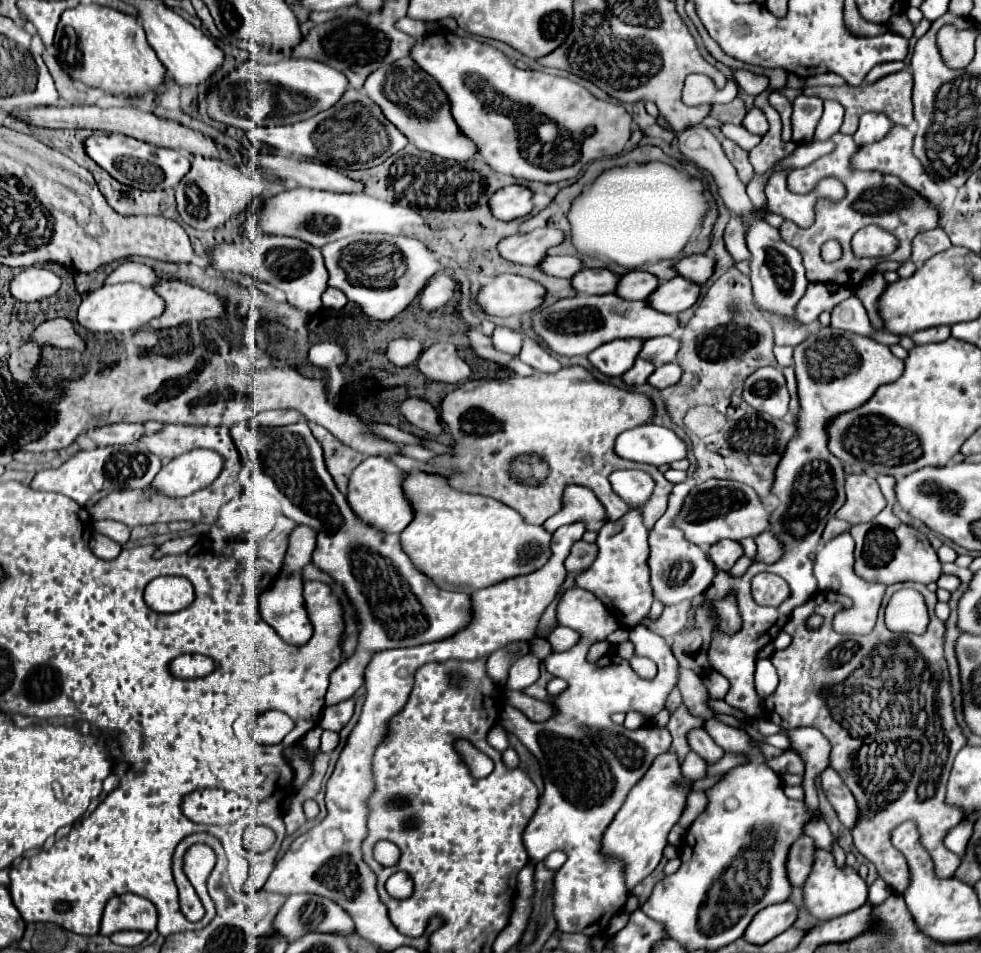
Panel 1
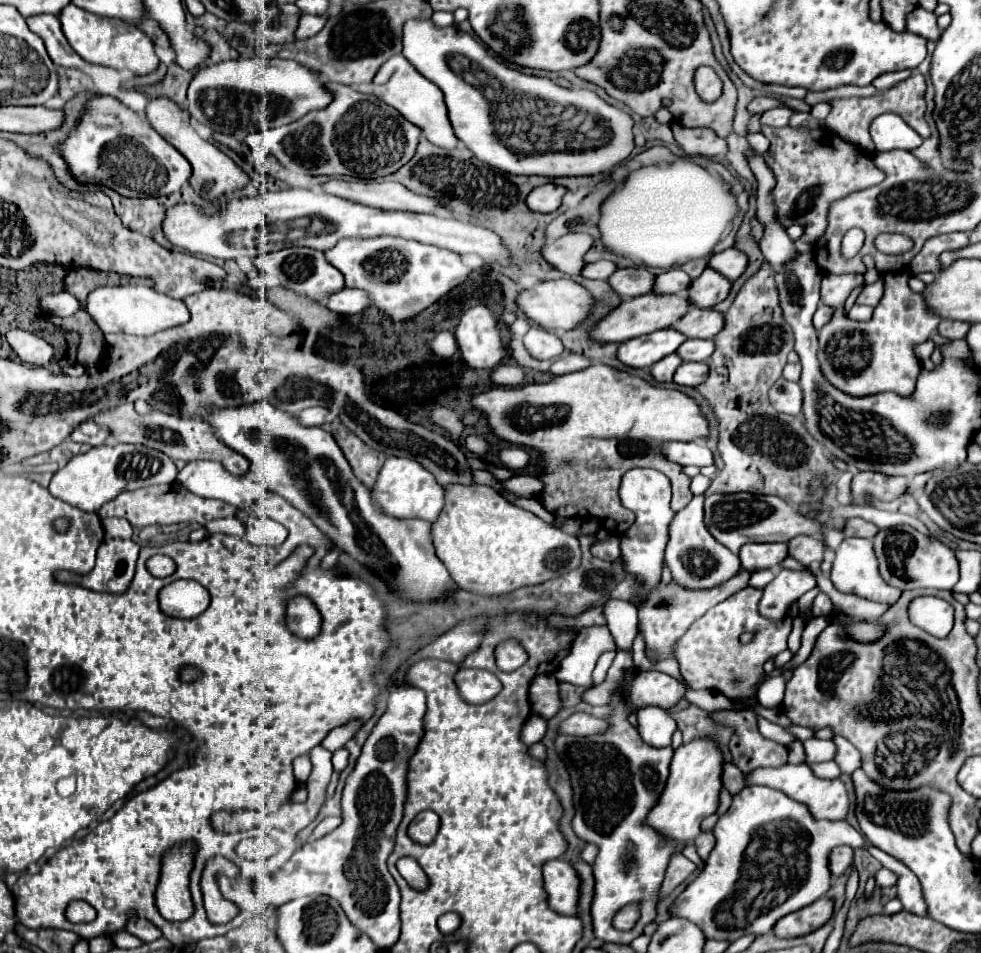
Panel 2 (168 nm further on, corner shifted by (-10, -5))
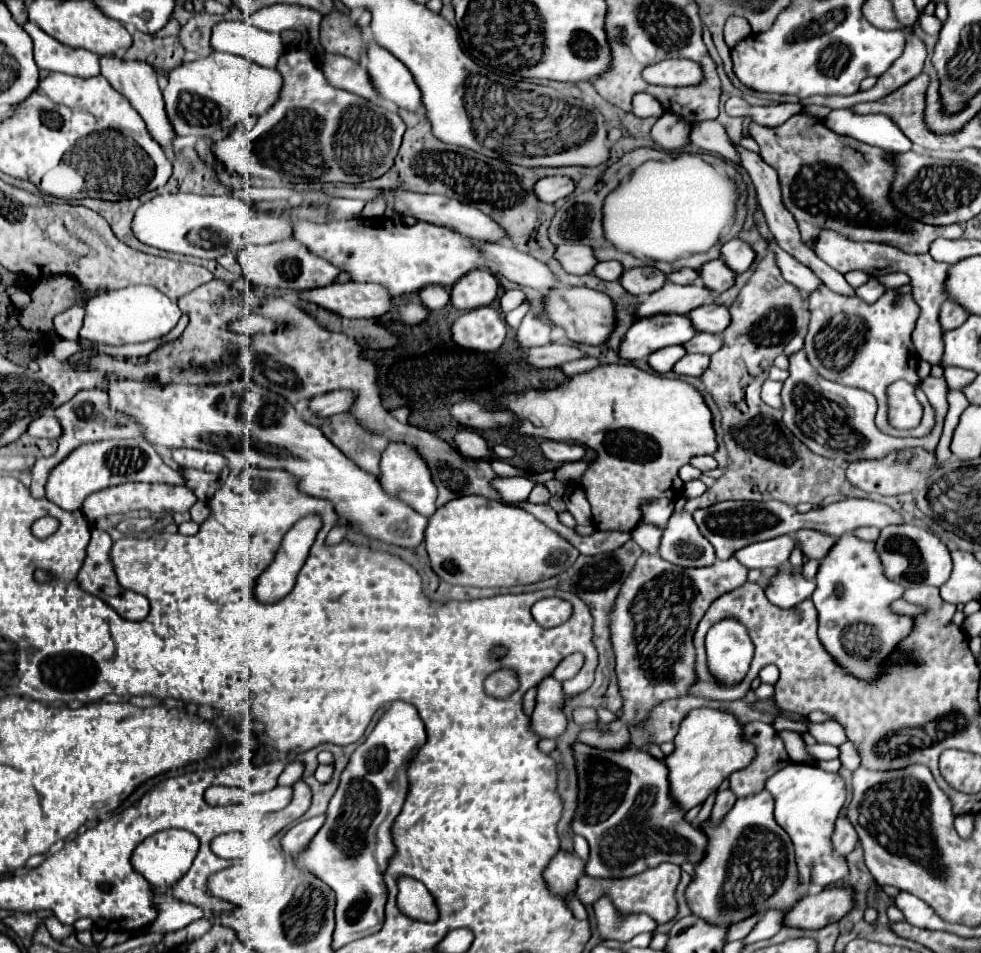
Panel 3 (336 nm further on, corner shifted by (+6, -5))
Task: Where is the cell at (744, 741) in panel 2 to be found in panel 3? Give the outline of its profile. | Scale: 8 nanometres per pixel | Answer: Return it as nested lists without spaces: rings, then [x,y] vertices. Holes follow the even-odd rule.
[[[746,723],[744,733],[748,741],[756,745],[758,757],[752,761],[750,767],[730,775],[730,791],[736,797],[760,793],[764,789],[764,781],[768,781],[772,773],[784,769],[784,765],[790,765],[790,757],[784,749],[784,741],[780,741],[772,725]]]

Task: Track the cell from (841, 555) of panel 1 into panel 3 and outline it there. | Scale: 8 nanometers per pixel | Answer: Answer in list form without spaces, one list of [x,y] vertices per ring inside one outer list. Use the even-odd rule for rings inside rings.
[[[854,533],[842,535],[832,547],[832,551],[822,559],[818,575],[816,575],[816,585],[818,587],[812,599],[818,609],[820,643],[846,673],[856,673],[860,681],[872,681],[872,677],[876,677],[874,673],[884,671],[886,659],[894,653],[902,637],[908,637],[908,633],[912,633],[914,629],[914,621],[910,617],[896,615],[890,609],[892,601],[900,599],[906,589],[902,585],[896,585],[894,581],[888,581],[888,577],[884,577],[884,567],[880,565],[880,555],[876,553],[876,545],[858,539]]]

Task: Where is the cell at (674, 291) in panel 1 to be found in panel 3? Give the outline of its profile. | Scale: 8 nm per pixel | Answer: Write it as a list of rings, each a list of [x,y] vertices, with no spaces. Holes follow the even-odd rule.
[[[714,259],[700,267],[700,279],[714,293],[724,293],[726,289],[730,289],[734,285],[736,273],[722,259]]]

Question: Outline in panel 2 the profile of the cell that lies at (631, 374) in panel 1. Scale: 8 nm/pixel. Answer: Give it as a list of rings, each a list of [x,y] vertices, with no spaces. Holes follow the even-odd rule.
[[[672,353],[672,355],[664,357],[662,361],[654,363],[652,369],[650,369],[650,375],[652,375],[654,381],[658,381],[658,383],[670,383],[670,381],[672,381],[672,375],[674,375],[674,371],[676,371],[676,367],[678,367],[680,363],[682,363],[682,359],[676,357],[676,353]]]

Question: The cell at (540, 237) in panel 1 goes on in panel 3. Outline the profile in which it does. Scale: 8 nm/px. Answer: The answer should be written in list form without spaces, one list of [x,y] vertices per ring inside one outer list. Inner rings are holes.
[[[558,245],[556,259],[562,263],[562,267],[568,273],[574,273],[574,275],[592,273],[594,265],[598,263],[592,247],[588,245]]]

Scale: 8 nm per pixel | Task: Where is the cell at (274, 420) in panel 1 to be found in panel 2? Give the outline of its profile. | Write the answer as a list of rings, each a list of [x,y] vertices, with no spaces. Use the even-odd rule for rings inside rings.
[[[310,407],[310,409],[304,409],[296,415],[296,419],[306,425],[306,427],[312,427],[312,425],[324,425],[324,423],[330,423],[334,419],[334,413],[324,409],[324,407]]]

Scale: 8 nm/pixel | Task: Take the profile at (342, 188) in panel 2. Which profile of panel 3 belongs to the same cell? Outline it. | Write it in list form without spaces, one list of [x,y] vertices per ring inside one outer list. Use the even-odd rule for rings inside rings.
[[[396,191],[396,197],[392,197],[392,201],[388,203],[386,199],[376,199],[376,201],[368,201],[366,207],[362,209],[362,217],[382,217],[384,209],[392,205],[398,213],[402,215],[412,215],[418,221],[426,221],[426,223],[434,223],[440,227],[448,227],[456,233],[460,233],[462,237],[474,239],[474,241],[484,241],[484,243],[502,243],[508,233],[504,233],[504,229],[500,229],[500,225],[496,225],[496,221],[492,221],[492,217],[480,213],[480,209],[472,207],[472,205],[464,205],[456,199],[448,199],[442,195],[420,195],[420,193],[410,193],[410,191]]]

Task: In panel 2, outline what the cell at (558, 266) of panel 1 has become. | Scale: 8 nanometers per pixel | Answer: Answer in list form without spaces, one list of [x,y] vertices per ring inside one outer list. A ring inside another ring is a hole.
[[[596,261],[596,263],[586,263],[580,275],[586,279],[608,279],[614,271],[616,265],[612,261]]]

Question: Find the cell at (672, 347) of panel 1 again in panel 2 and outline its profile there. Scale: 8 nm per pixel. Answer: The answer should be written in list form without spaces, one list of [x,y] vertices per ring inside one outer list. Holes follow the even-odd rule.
[[[688,339],[684,341],[684,345],[680,345],[676,355],[682,357],[682,361],[706,361],[712,355],[712,351],[712,339]]]

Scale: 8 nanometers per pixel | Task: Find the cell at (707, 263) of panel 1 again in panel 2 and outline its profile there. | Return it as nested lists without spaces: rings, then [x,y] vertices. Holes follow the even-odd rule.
[[[726,249],[722,253],[714,253],[708,259],[708,267],[716,269],[718,273],[724,273],[724,277],[728,277],[730,281],[736,281],[744,273],[746,265],[748,265],[748,259],[738,249]]]

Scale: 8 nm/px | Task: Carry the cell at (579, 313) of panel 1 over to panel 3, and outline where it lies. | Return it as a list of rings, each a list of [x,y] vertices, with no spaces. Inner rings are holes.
[[[666,283],[662,289],[652,293],[647,300],[640,303],[638,317],[650,317],[654,313],[680,313],[686,315],[692,309],[704,305],[714,293],[702,283],[692,285],[672,285]]]

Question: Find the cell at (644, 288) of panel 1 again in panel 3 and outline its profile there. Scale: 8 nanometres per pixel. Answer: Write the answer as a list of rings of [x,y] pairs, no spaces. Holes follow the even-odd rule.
[[[684,267],[684,269],[674,271],[674,273],[668,275],[668,281],[670,281],[670,283],[678,283],[678,285],[692,285],[692,283],[696,283],[698,279],[700,279],[698,271],[696,271],[696,269],[690,269],[690,267]]]

